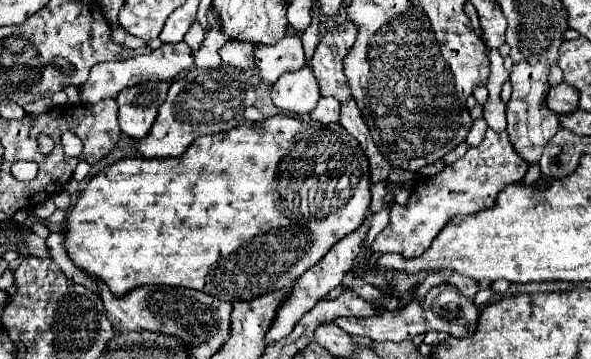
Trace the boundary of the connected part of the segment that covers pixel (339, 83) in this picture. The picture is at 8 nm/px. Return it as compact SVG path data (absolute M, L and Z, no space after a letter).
M342 23L326 33L326 37L318 43L314 57L312 57L312 73L318 79L320 95L334 97L336 101L344 103L352 97L348 79L342 71L342 59L348 55L350 47L356 39L356 25Z

